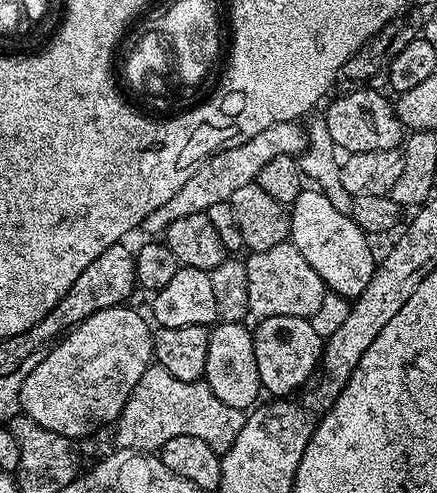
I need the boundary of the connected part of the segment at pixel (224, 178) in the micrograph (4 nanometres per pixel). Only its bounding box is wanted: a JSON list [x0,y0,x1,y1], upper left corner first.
[143,119,307,234]

